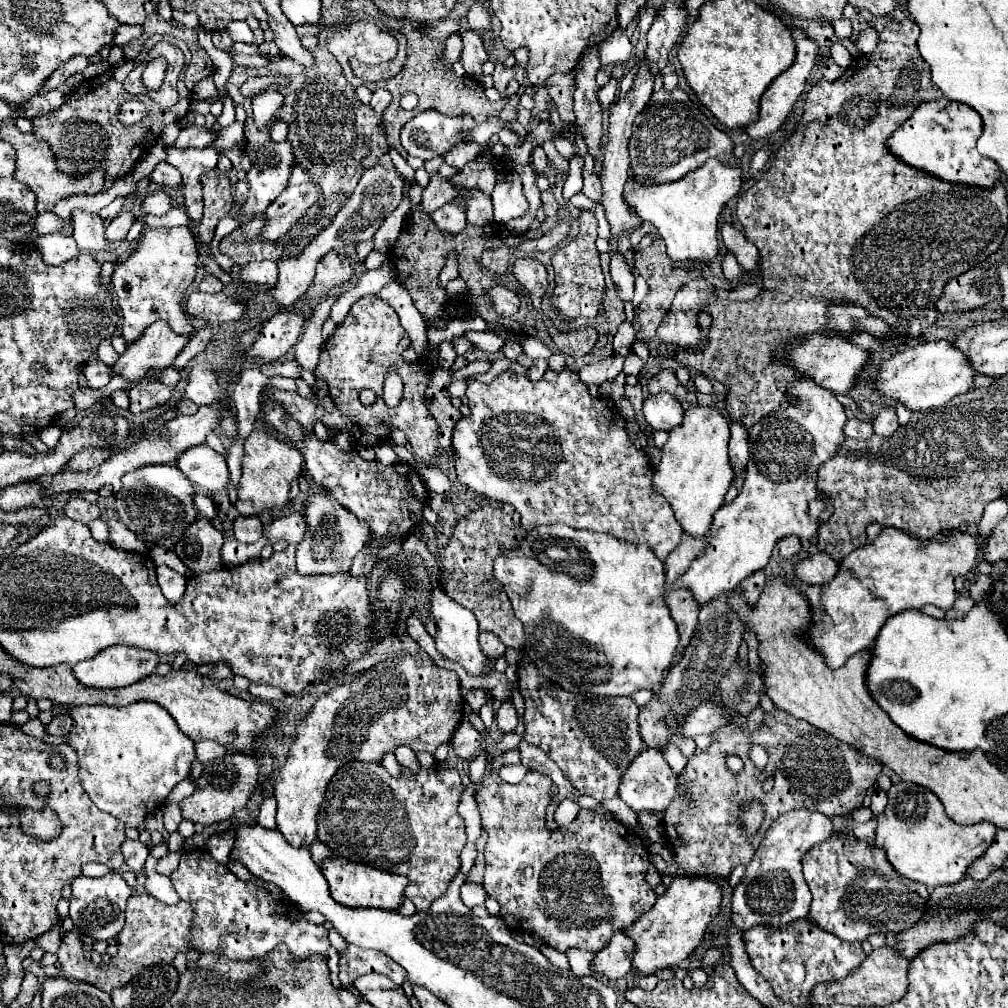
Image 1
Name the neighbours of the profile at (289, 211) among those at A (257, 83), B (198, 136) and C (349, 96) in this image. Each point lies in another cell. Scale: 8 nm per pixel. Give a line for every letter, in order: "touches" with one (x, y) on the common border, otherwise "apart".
A: apart
B: apart
C: touches (319, 191)

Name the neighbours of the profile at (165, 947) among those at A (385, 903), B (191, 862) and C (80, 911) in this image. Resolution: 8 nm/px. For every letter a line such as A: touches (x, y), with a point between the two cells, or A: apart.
A: apart
B: touches (191, 924)
C: touches (124, 912)

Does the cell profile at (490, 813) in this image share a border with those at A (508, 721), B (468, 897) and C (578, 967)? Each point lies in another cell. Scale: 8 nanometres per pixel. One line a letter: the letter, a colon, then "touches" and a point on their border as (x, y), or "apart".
A: apart
B: touches (485, 890)
C: touches (579, 948)

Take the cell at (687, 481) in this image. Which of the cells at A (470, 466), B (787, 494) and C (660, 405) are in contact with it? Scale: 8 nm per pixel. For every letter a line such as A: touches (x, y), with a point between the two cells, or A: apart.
A: touches (666, 499)
B: touches (713, 517)
C: touches (680, 421)

